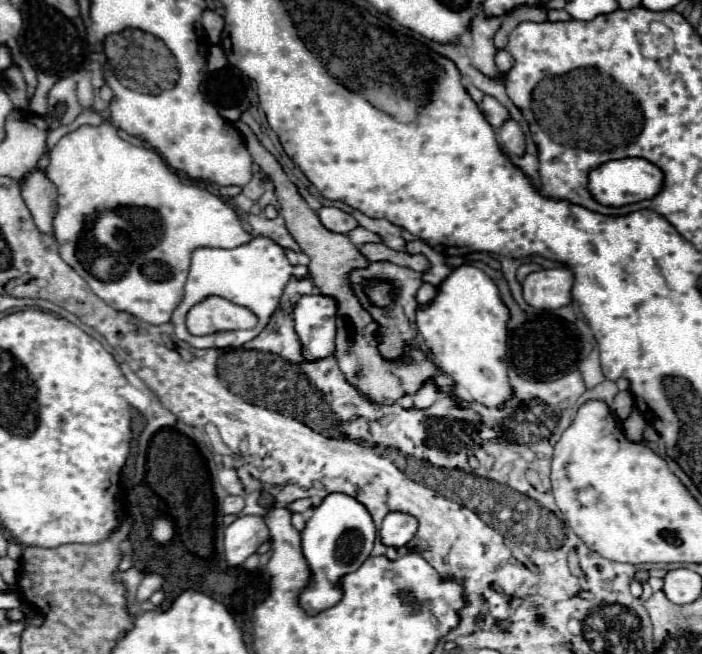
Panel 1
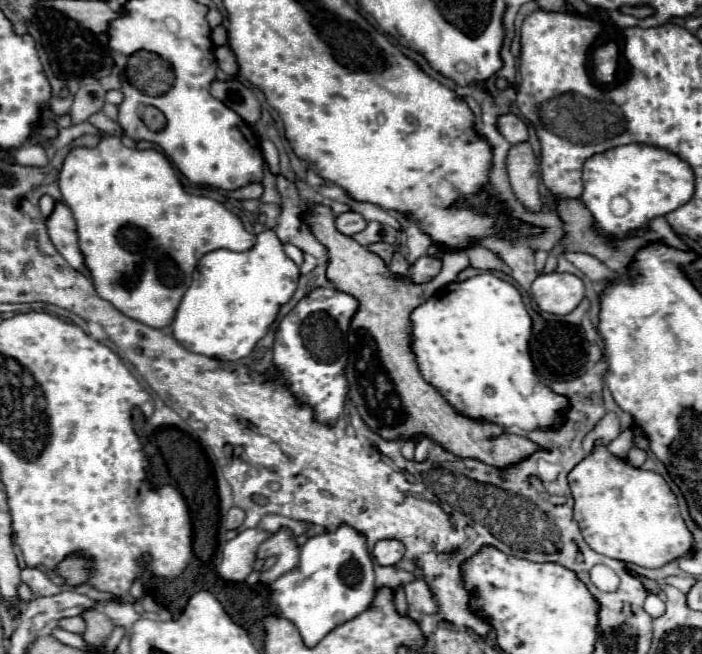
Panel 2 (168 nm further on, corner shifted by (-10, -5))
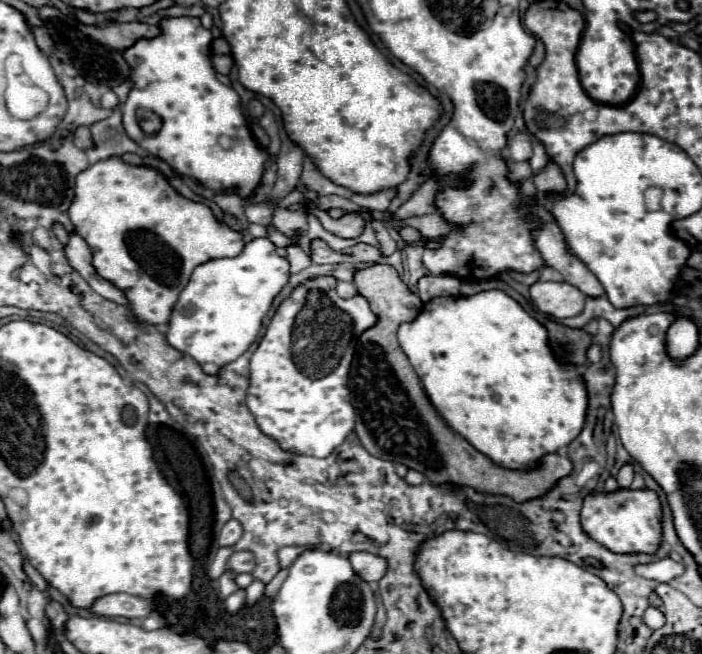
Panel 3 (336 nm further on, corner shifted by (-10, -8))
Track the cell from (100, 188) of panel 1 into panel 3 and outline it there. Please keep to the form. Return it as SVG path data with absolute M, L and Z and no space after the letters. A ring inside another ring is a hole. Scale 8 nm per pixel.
M121 158L95 162L87 170L79 172L79 178L75 178L75 198L69 206L69 218L75 232L91 248L97 274L123 290L129 300L129 310L135 318L147 324L169 322L171 310L183 286L187 286L195 266L213 258L233 258L245 246L241 232L235 232L217 220L209 206L183 198L159 170L151 166L133 166Z

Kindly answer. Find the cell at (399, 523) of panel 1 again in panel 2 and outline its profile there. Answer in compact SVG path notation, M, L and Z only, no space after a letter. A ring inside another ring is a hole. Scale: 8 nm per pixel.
M387 539L387 541L379 541L373 549L371 549L371 555L373 559L387 567L387 565L395 565L401 561L403 557L403 545L401 543L395 543L395 539Z

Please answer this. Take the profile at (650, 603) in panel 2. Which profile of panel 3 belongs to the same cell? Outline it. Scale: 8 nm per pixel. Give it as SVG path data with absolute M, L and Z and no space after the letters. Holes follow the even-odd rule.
M649 606L649 608L645 610L643 620L645 620L645 624L647 624L651 630L657 630L657 628L663 626L663 622L665 622L665 614L663 614L659 608Z

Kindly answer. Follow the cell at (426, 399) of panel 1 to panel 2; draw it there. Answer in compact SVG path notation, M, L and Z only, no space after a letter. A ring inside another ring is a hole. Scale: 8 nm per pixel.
M419 439L417 447L415 447L415 461L417 461L417 463L423 463L423 461L427 459L427 455L429 455L431 447L433 447L431 439Z

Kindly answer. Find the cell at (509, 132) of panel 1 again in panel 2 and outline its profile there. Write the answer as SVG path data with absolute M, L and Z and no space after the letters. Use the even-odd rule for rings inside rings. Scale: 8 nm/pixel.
M519 143L509 149L507 175L517 201L521 201L527 211L541 211L539 163L529 143Z

